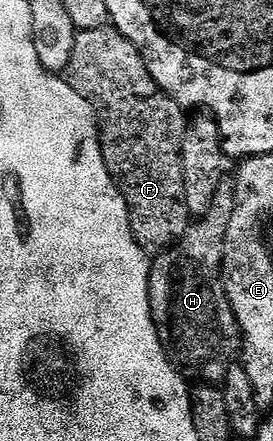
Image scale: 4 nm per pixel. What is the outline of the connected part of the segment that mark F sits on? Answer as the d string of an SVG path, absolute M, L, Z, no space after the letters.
M112 26L87 30L86 32L78 32L75 38L75 50L71 50L71 62L67 69L67 79L69 85L93 107L93 114L97 117L101 153L105 159L106 166L109 167L110 172L113 173L121 191L125 193L125 201L129 207L129 221L131 222L131 230L133 231L135 242L149 254L165 251L165 249L170 248L171 245L181 239L181 236L187 231L191 223L187 198L183 194L183 166L181 165L181 136L184 134L187 125L186 113L183 111L181 105L176 104L176 102L174 102L166 92L162 92L158 84L153 81L145 65L145 59L141 57L139 50L135 50L135 46L131 42L127 42L127 38L123 38L123 34L119 34L117 29Z

